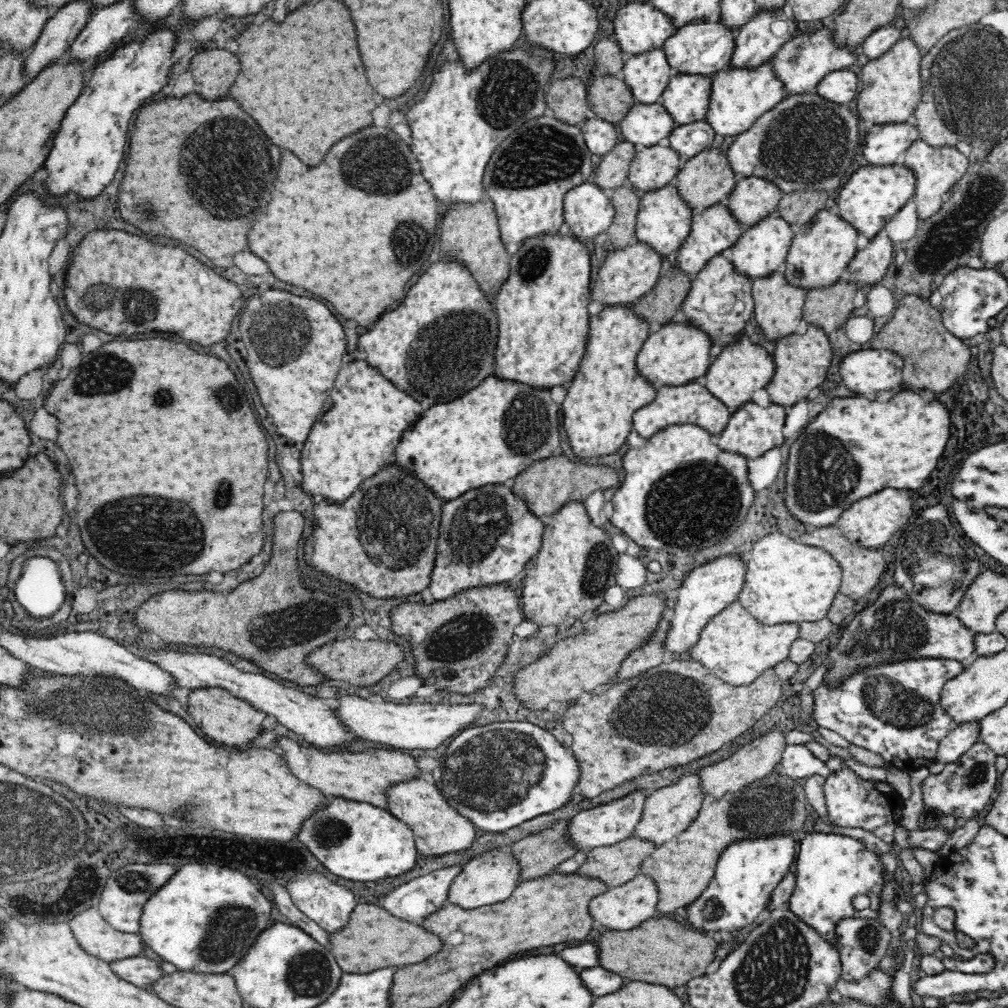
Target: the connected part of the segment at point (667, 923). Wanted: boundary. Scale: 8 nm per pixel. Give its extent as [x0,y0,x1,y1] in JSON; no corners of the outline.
[598,915,718,989]

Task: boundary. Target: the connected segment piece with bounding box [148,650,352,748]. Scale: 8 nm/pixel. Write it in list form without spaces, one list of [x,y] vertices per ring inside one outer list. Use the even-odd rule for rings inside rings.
[[[170,650],[170,652],[150,652],[148,660],[164,669],[164,672],[172,677],[173,684],[180,687],[196,689],[197,687],[218,686],[231,691],[236,697],[254,706],[256,710],[276,716],[278,723],[286,726],[298,736],[303,736],[308,744],[313,744],[317,748],[330,748],[330,746],[340,748],[340,746],[350,746],[352,742],[352,734],[348,734],[348,728],[345,728],[344,724],[333,716],[329,701],[298,692],[294,688],[286,688],[286,686],[282,688],[282,684],[260,673],[240,672],[230,662],[224,662],[218,656],[176,654],[176,650]]]

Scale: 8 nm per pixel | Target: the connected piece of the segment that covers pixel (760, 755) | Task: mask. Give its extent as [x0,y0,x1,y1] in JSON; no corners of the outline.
[696,729,786,799]

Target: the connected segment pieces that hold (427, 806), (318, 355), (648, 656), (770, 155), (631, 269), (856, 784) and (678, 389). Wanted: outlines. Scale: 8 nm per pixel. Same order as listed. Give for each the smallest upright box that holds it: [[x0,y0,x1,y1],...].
[[384,775,476,856],[240,290,346,442],[615,597,675,682],[728,92,861,194],[591,239,662,307],[824,763,904,842],[633,381,731,438]]

